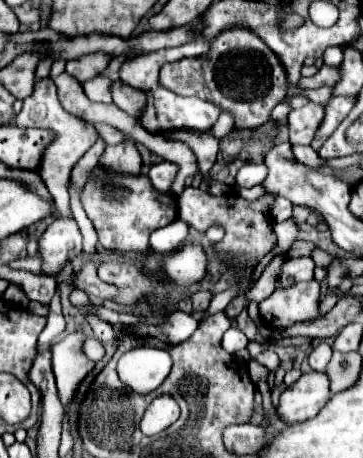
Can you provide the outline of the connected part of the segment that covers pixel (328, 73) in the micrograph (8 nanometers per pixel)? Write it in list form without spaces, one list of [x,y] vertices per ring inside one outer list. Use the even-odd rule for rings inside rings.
[[[323,66],[319,70],[319,74],[311,76],[311,78],[305,78],[301,76],[299,80],[299,88],[319,88],[319,86],[333,86],[335,82],[339,82],[339,72],[331,66]]]

